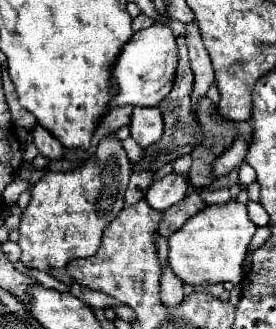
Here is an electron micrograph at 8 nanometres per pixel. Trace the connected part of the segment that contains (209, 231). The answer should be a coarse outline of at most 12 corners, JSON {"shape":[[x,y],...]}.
{"shape":[[239,199],[207,205],[169,237],[195,287],[239,285],[255,229]]}

